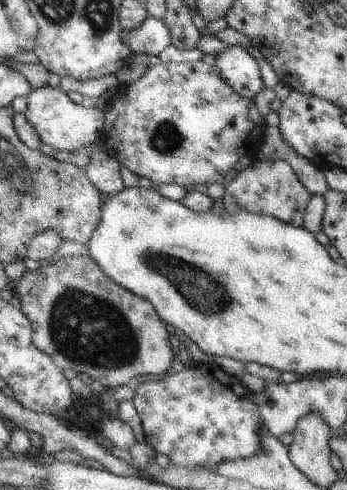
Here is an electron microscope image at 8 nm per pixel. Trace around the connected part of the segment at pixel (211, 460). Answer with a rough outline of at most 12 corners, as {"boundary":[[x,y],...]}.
{"boundary":[[217,364],[139,386],[146,442],[176,467],[253,456],[253,393]]}

